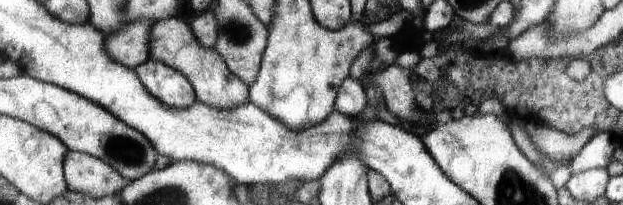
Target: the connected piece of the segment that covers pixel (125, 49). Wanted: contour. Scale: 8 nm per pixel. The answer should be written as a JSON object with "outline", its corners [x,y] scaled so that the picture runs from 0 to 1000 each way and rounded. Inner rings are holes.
{"outline":[[[225,88],[204,112],[189,166],[170,171],[170,234],[180,283],[212,341],[239,293],[241,127],[241,98]]]}

